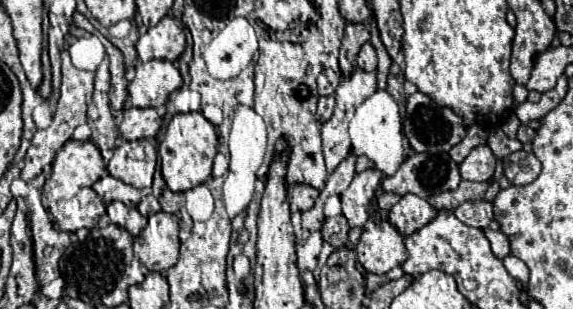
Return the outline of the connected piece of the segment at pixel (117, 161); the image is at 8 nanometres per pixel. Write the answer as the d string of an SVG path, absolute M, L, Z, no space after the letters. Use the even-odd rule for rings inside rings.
M142 140L146 156L144 160L136 160L130 156L132 146L132 142L124 142L114 150L112 160L108 162L108 172L134 188L150 188L156 168L156 148L148 140Z

